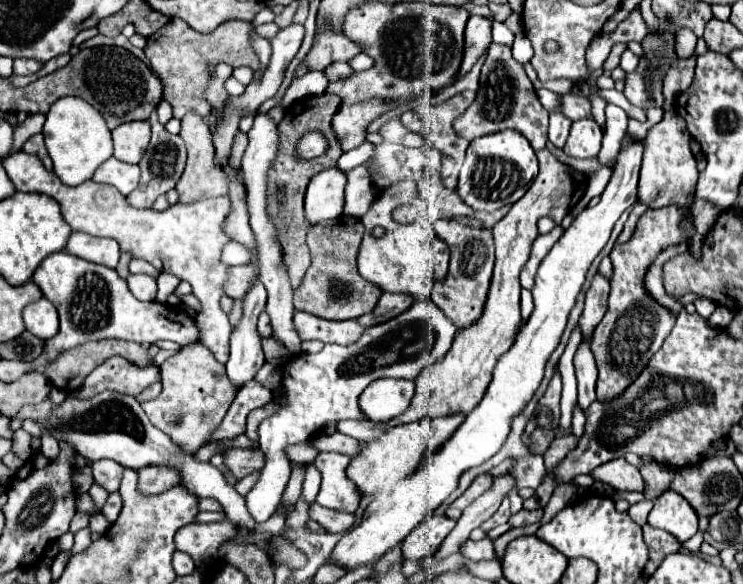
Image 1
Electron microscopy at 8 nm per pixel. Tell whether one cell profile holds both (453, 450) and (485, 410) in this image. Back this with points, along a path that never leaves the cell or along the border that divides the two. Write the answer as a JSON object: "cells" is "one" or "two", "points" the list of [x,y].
{"cells":"one","points":[[477,434]]}

